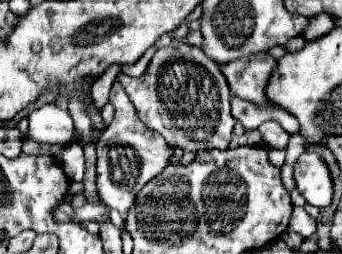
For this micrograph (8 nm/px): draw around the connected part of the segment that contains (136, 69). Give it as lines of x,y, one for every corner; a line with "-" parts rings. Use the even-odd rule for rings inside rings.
152,46
136,64
132,64
132,66
122,66
120,74
126,74
126,76
140,76
140,74
144,74
144,70
146,70
146,66
148,66
148,62
150,62
150,58
152,58
154,52
156,52
156,46

